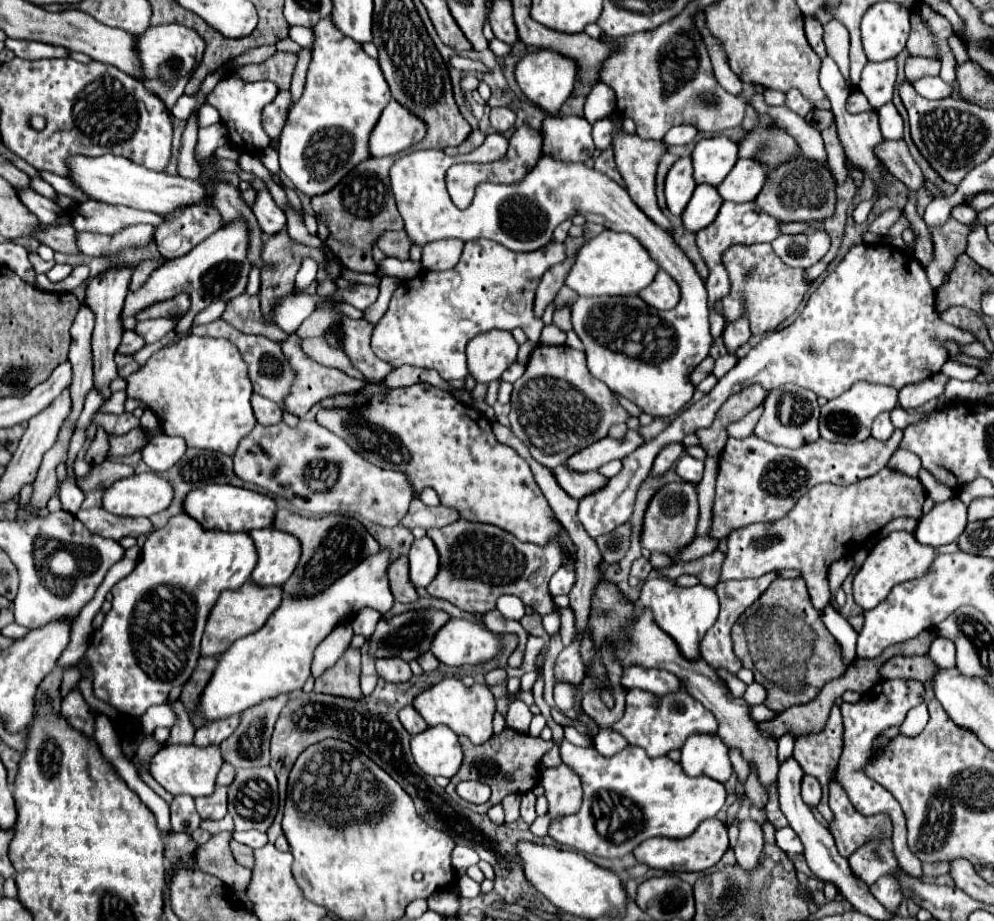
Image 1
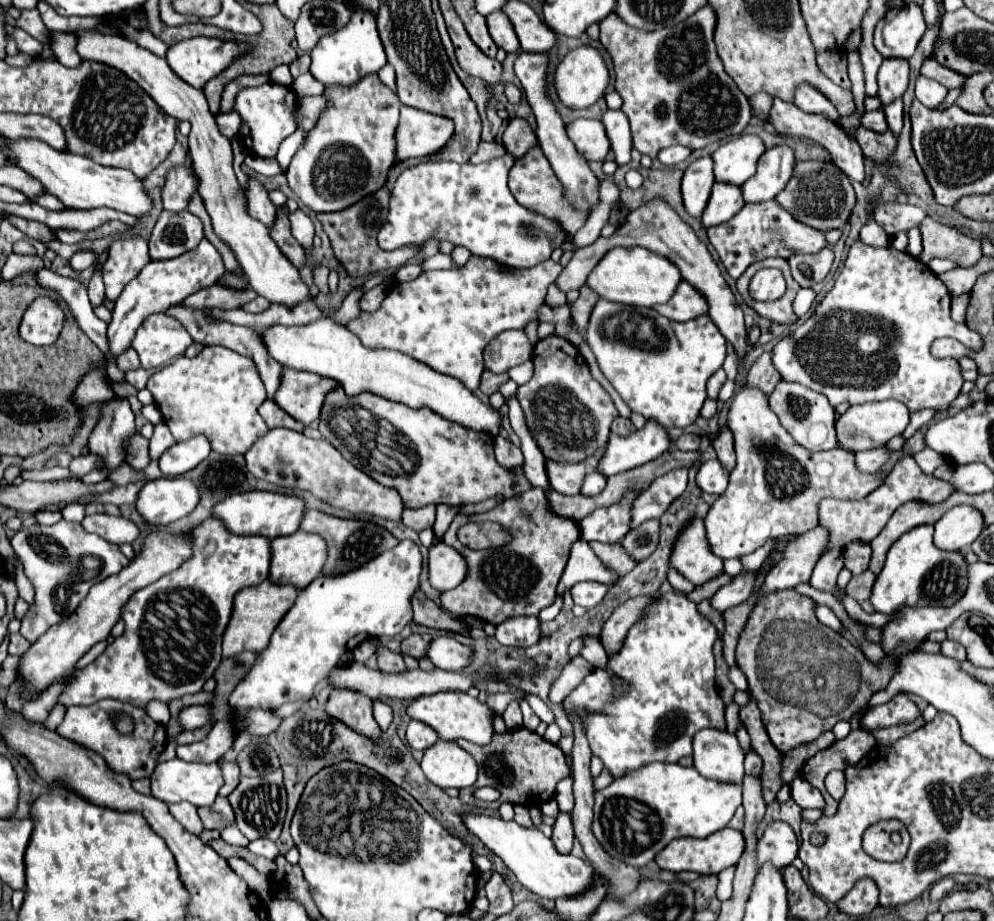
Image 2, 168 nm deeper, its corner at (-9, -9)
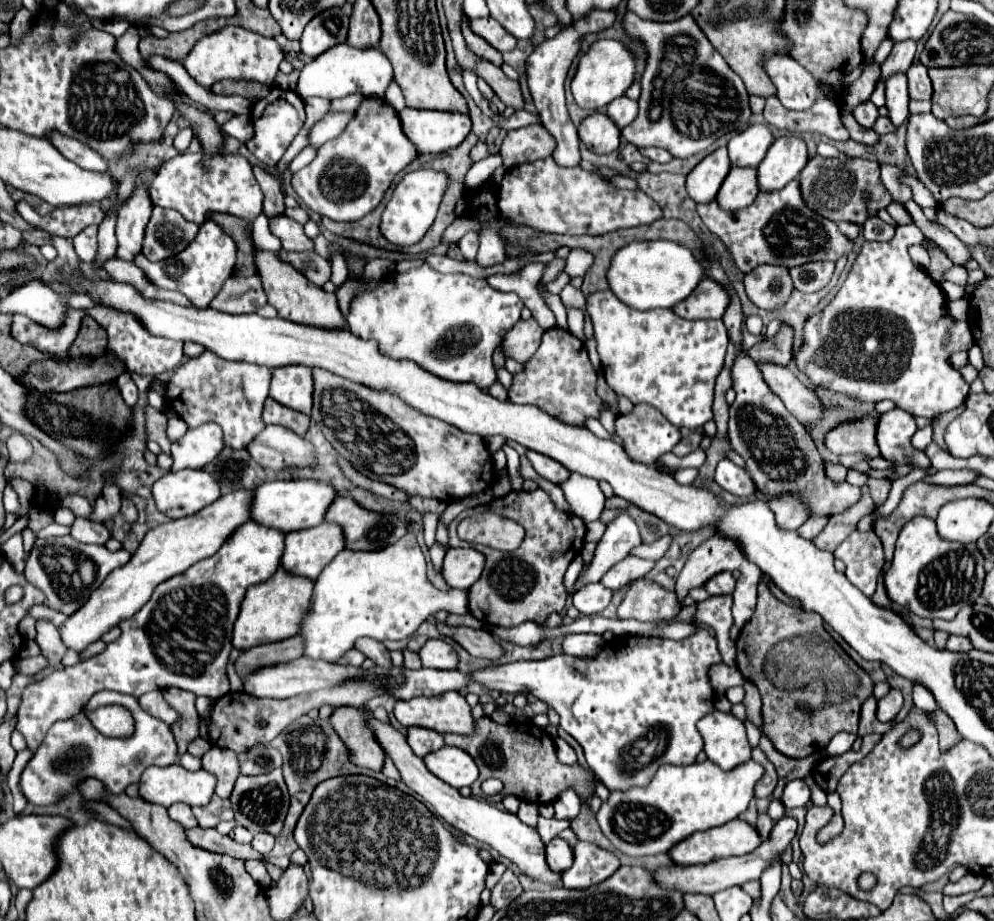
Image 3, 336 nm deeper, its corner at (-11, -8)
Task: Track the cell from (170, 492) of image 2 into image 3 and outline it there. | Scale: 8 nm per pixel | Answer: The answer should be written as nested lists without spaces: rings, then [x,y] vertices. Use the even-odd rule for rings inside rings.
[[[206,469],[170,471],[154,483],[156,507],[170,519],[198,513],[220,497],[220,485]]]

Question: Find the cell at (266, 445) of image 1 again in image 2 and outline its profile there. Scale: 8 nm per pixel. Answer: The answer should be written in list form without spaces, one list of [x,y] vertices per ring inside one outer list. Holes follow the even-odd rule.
[[[274,428],[268,430],[254,446],[246,452],[246,466],[248,470],[270,484],[282,488],[298,488],[304,492],[314,494],[318,500],[328,502],[332,508],[346,510],[352,514],[372,514],[384,520],[400,522],[404,512],[404,502],[400,494],[388,486],[380,486],[372,482],[368,474],[356,470],[352,462],[348,462],[330,442],[308,438],[300,432],[288,428]]]

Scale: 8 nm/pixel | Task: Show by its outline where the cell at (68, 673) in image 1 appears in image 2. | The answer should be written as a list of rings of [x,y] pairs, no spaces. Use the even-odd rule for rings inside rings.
[[[56,704],[50,713],[49,717],[45,720],[44,725],[50,730],[55,730],[62,722],[66,712],[66,707],[61,704]]]

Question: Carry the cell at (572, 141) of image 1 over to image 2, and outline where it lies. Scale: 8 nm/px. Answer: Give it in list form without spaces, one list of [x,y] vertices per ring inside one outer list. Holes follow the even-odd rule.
[[[578,118],[566,126],[568,138],[586,160],[604,162],[608,154],[608,138],[600,120]]]

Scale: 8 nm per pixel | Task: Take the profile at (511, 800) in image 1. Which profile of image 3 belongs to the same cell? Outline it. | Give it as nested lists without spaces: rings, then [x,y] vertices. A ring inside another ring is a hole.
[[[522,801],[520,811],[518,811],[518,819],[522,819],[522,823],[526,823],[530,827],[536,827],[536,823],[538,823],[538,805]]]

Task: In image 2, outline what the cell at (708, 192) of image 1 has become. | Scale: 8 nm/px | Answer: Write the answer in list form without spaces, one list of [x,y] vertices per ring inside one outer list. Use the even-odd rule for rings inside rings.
[[[716,182],[712,186],[712,194],[708,200],[708,206],[702,214],[702,226],[704,228],[712,228],[718,224],[728,222],[734,214],[740,212],[740,208],[744,206],[744,198],[740,188],[732,186],[732,184],[724,184],[724,182]]]

